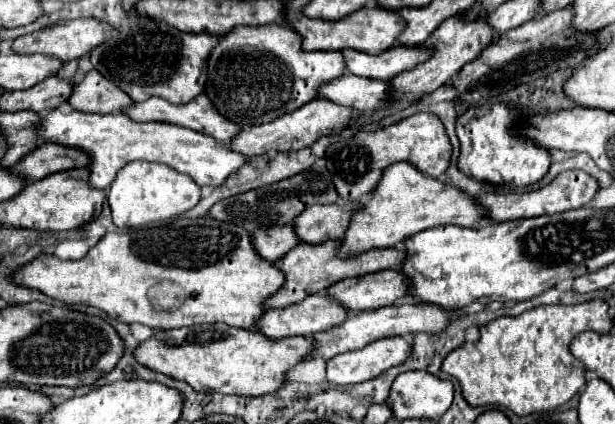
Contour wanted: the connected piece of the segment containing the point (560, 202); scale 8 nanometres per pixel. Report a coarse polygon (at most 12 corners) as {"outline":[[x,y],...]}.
{"outline":[[565,171],[537,191],[479,193],[495,223],[555,215],[591,201],[599,185]]}

